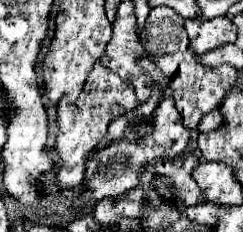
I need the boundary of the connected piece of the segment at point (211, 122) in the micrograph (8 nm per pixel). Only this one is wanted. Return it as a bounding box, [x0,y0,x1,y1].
[199,109,225,131]

